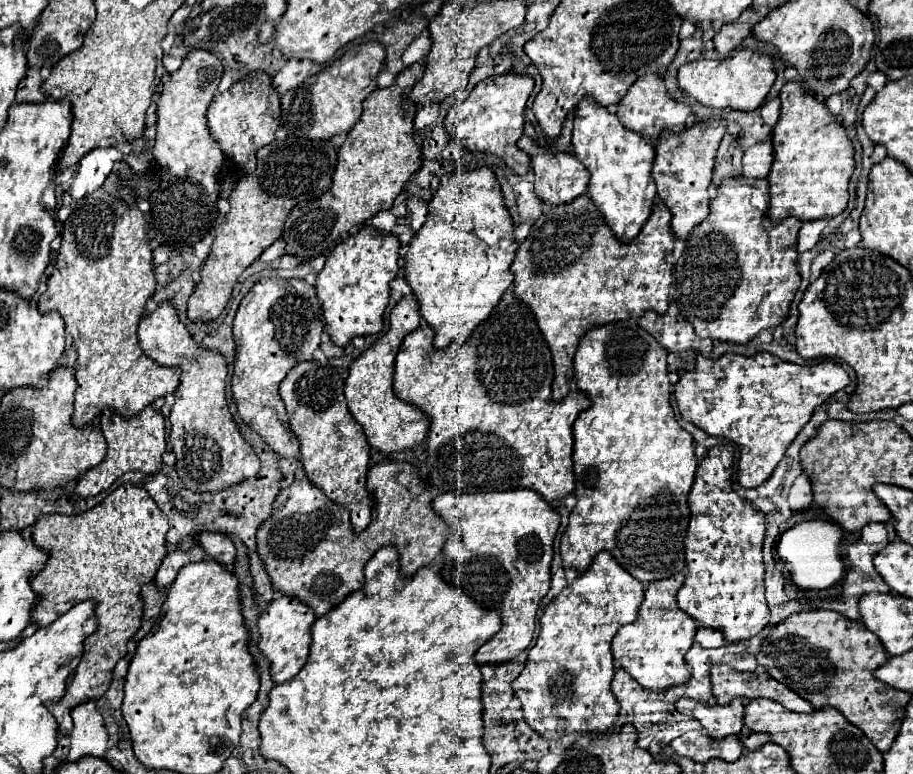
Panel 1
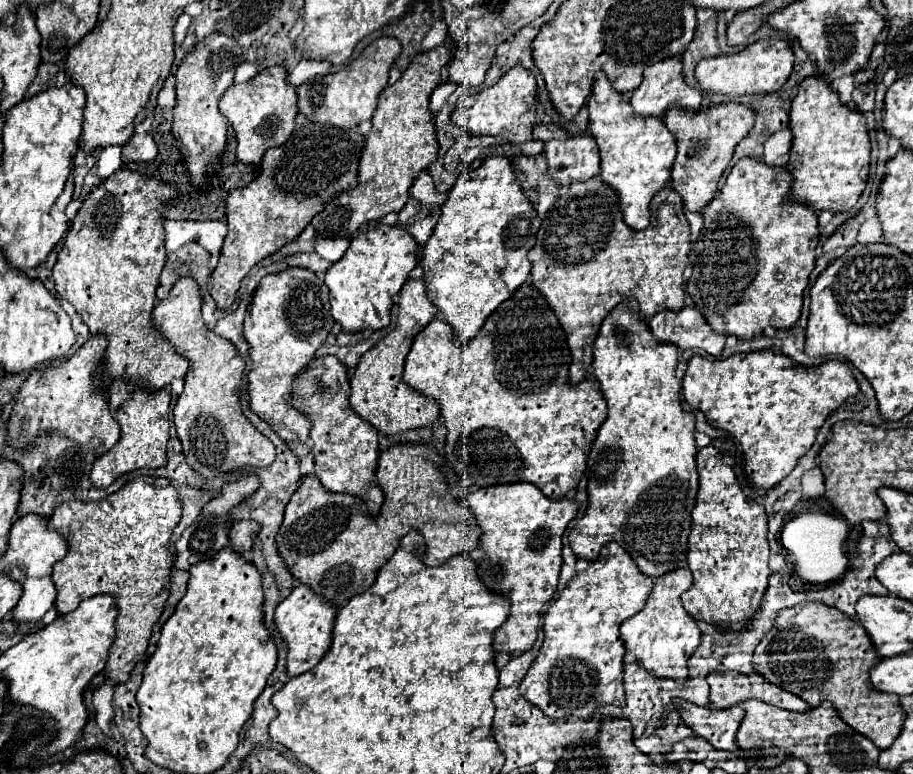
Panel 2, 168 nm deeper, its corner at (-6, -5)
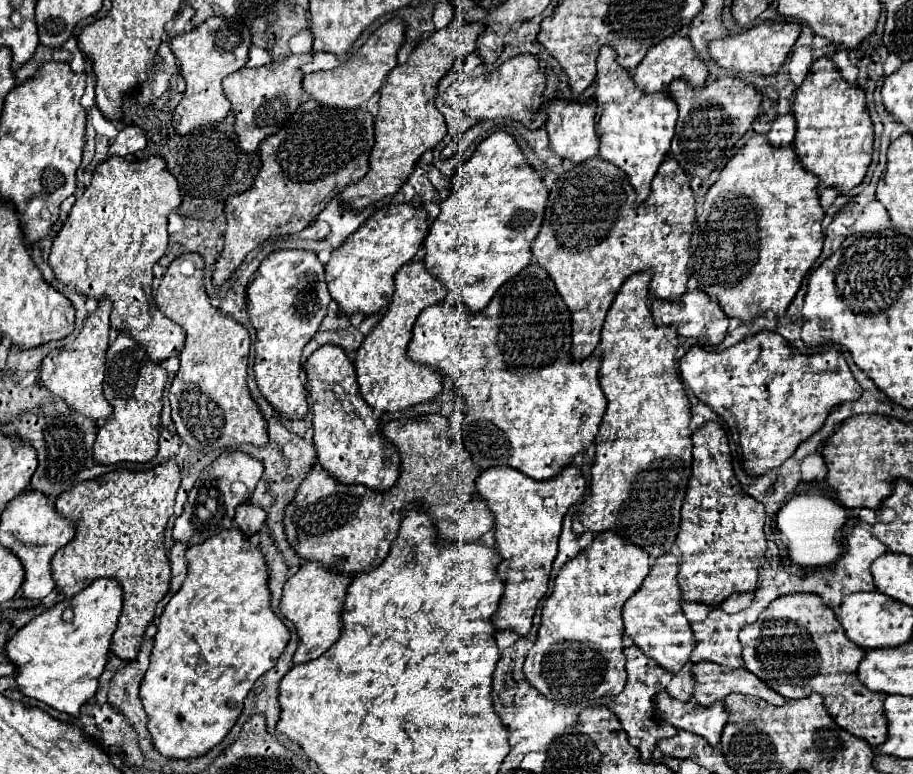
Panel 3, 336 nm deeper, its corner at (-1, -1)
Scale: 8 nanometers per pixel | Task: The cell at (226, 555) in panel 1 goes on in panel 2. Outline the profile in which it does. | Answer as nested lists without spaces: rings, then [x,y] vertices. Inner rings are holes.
[[[239,521],[233,523],[229,529],[229,545],[233,547],[235,553],[245,553],[251,549],[253,543],[253,533],[257,533],[259,527],[255,521]]]

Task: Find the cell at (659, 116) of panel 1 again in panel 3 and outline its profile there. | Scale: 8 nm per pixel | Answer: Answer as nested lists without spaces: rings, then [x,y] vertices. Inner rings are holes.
[[[676,31],[676,35],[670,35],[668,39],[662,39],[654,47],[650,47],[634,73],[634,81],[644,93],[664,91],[674,79],[686,79],[692,87],[700,87],[708,79],[708,65],[700,59],[700,55],[696,55],[696,49],[692,47],[688,35],[682,31]]]

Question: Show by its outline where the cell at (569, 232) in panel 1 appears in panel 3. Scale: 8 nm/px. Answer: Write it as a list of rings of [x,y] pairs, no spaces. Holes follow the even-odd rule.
[[[592,157],[586,159],[584,163],[574,165],[570,171],[562,173],[550,189],[542,229],[538,237],[532,241],[532,255],[538,257],[538,263],[550,273],[558,293],[572,311],[572,355],[576,361],[592,355],[592,351],[600,343],[602,323],[614,301],[614,295],[632,273],[650,269],[652,271],[650,293],[656,295],[658,299],[678,301],[686,293],[690,239],[694,233],[694,219],[696,219],[694,193],[686,171],[680,167],[680,163],[676,163],[676,159],[666,157],[656,175],[652,195],[640,205],[634,203],[636,203],[636,191],[628,183],[628,175],[624,175],[624,171],[620,171],[616,165],[600,157]]]

